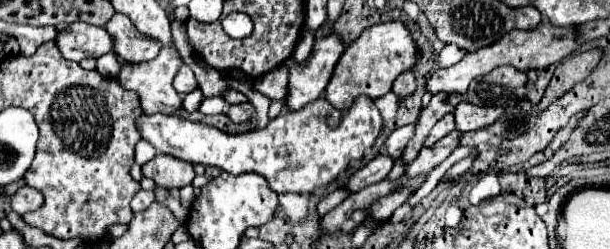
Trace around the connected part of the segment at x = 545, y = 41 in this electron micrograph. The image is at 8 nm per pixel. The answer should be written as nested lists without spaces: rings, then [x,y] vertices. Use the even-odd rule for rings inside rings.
[[[540,23],[532,31],[510,31],[510,35],[506,35],[506,39],[498,39],[498,43],[492,43],[490,47],[482,47],[482,51],[466,53],[460,63],[452,65],[452,67],[436,69],[430,77],[430,85],[426,87],[426,91],[430,95],[436,95],[440,91],[464,93],[472,79],[482,77],[496,67],[512,65],[512,67],[516,67],[518,71],[524,71],[524,73],[530,71],[530,69],[546,69],[550,65],[562,61],[564,57],[568,57],[574,49],[576,49],[574,27],[554,27],[550,23]]]

